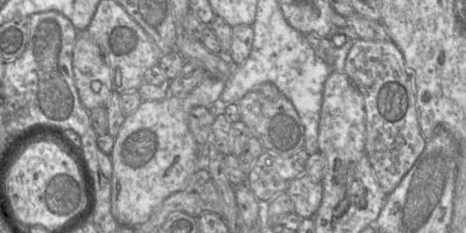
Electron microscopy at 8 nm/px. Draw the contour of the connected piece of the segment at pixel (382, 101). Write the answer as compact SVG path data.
M361 38L354 40L344 72L364 98L365 151L380 187L388 195L412 168L426 144L418 123L412 75L394 42Z

